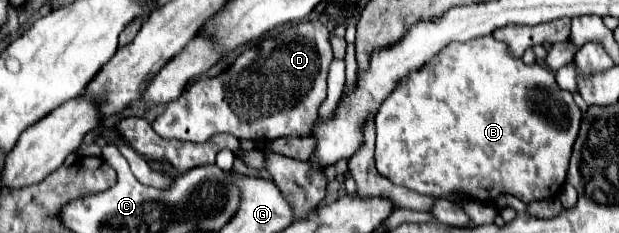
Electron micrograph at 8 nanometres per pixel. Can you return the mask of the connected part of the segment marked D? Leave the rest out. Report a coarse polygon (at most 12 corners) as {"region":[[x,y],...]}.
{"region":[[320,21],[166,105],[160,137],[306,135],[334,57]]}

